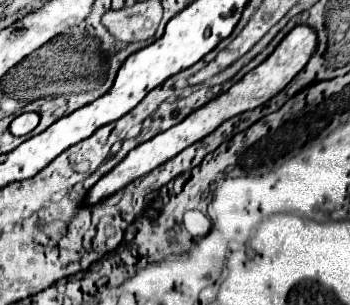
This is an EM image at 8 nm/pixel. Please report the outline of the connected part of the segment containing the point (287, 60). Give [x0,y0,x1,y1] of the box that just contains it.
[85,25,317,203]

